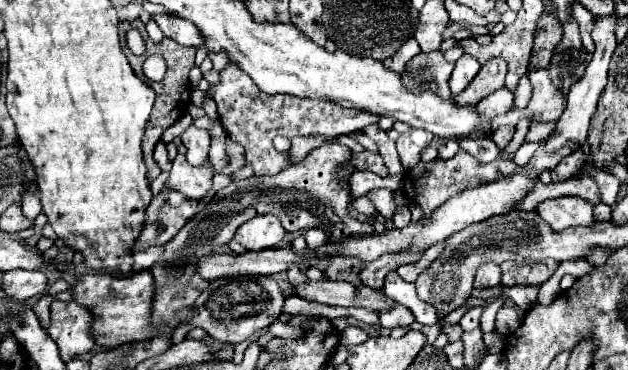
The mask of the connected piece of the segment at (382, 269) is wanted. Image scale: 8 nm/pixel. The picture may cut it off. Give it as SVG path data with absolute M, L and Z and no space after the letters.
M387 254L381 256L375 262L367 262L361 266L359 278L365 286L373 288L373 290L381 290L383 286L383 278L387 276L387 272L397 270L401 264L413 264L419 260L421 254Z

